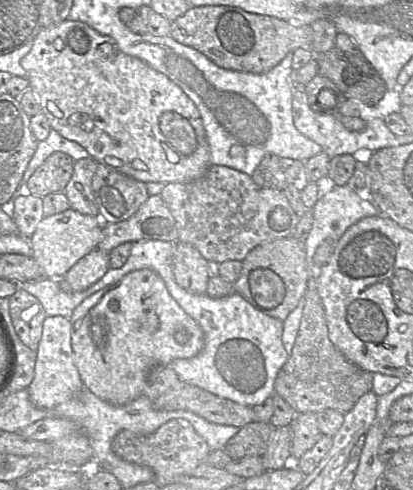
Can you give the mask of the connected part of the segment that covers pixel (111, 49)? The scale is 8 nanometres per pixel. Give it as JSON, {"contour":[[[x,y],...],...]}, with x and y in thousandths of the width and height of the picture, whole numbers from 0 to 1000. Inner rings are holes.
{"contour":[[[160,39],[138,51],[99,59],[80,82],[73,104],[51,120],[48,131],[65,147],[68,182],[77,184],[92,200],[102,231],[114,239],[126,263],[155,282],[182,288],[206,302],[215,310],[218,320],[235,333],[349,373],[395,371],[404,376],[450,373],[477,367],[496,357],[511,341],[508,300],[492,245],[470,208],[404,155],[370,141],[337,118],[298,108],[276,78],[242,69],[203,45]]]}

